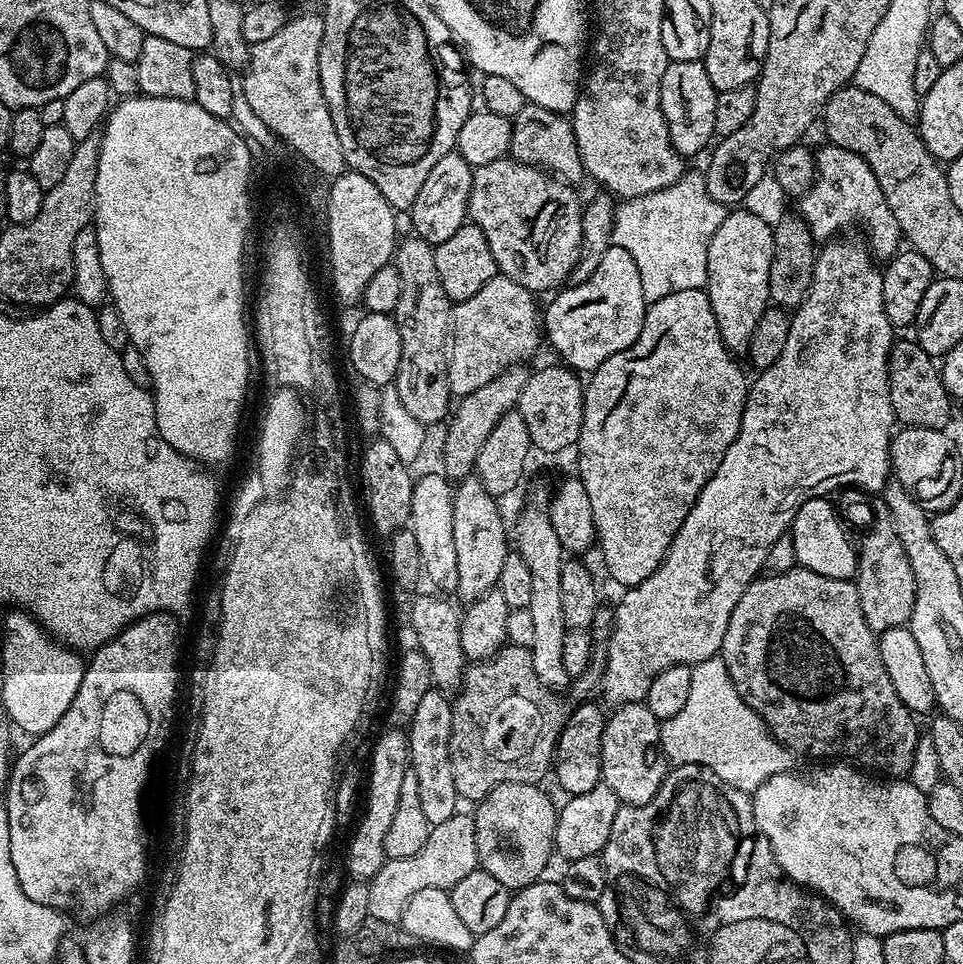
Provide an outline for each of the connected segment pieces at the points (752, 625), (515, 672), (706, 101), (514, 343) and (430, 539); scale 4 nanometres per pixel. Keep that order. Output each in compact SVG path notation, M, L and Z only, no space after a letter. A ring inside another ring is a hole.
M801 566L791 568L785 572L757 575L748 588L738 598L738 606L730 614L730 622L726 626L726 638L722 638L719 657L724 661L726 670L738 690L738 694L764 719L772 736L779 744L783 744L792 753L804 756L824 756L820 758L839 758L844 762L855 762L868 770L881 768L884 774L892 778L904 778L911 773L914 762L914 750L918 739L914 713L898 698L890 677L886 674L877 644L877 633L866 626L866 618L862 614L862 602L858 598L858 590L852 580L835 580L823 577L810 569Z
M505 643L500 651L494 653L489 660L478 660L469 663L464 669L464 680L460 683L458 691L452 700L452 733L450 734L450 771L454 773L454 790L457 797L461 801L472 800L471 802L479 802L486 798L486 794L490 794L490 790L494 790L494 786L502 786L506 782L526 782L527 784L540 784L543 776L549 775L550 769L554 764L554 753L556 751L556 743L560 737L560 732L564 728L565 722L568 720L570 711L569 705L564 705L563 695L557 694L553 689L548 688L542 682L538 682L538 674L534 674L534 662L529 649L522 646L514 646Z
M703 60L671 61L666 74L662 74L660 79L660 109L668 127L670 142L680 156L691 158L691 156L698 155L704 147L707 149L713 143L716 136L714 130L716 94L717 90L710 82L710 74L706 74Z
M497 274L494 278L490 278L490 282L486 282L486 286L482 286L482 290L478 290L478 294L474 294L470 298L466 298L465 300L459 301L459 303L457 303L455 305L455 307L453 307L452 327L450 329L450 343L448 346L448 391L449 391L449 393L451 393L451 395L453 397L459 398L461 396L465 396L466 394L470 394L474 390L478 390L478 386L486 386L486 382L490 382L494 378L498 378L498 374L502 374L503 372L505 372L505 370L507 368L511 368L513 366L519 365L521 362L528 362L528 361L524 361L524 360L530 359L531 356L534 355L535 352L539 350L540 340L541 340L541 344L542 344L542 320L541 320L541 317L538 315L538 308L537 308L537 312L536 312L536 304L535 304L536 300L537 300L537 297L535 295L533 295L533 293L529 292L528 289L522 287L521 284L519 284L518 282L514 282L508 276L505 276L503 274Z
M428 472L425 476L415 477L414 494L410 502L412 511L410 527L420 543L423 575L436 587L433 589L444 594L455 593L458 582L458 557L453 554L451 546L453 491L453 485L447 476L443 474L435 476L434 473Z

